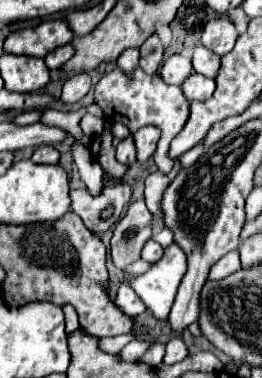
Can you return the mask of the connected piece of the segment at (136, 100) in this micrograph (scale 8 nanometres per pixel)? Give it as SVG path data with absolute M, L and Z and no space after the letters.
M114 68L110 74L106 74L94 88L96 104L104 110L104 116L108 122L122 122L130 128L130 132L136 132L142 126L156 126L160 130L158 150L154 154L154 162L162 174L170 174L174 168L174 162L168 158L168 146L172 138L182 130L182 126L188 120L188 100L182 94L180 86L168 86L160 74L144 74L140 68L134 70L132 76L124 76L118 68Z

